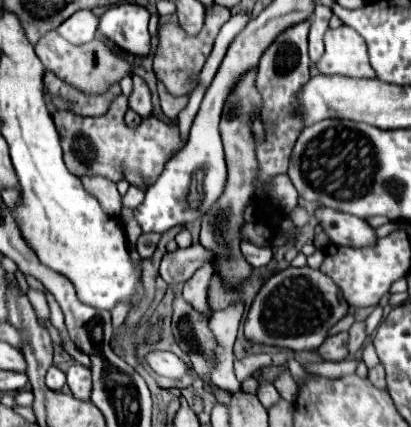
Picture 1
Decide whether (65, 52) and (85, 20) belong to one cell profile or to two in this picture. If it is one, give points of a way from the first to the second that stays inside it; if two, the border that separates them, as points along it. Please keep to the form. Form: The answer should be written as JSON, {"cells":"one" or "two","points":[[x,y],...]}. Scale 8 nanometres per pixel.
{"cells":"two","points":[[56,30],[62,37],[64,37],[66,41],[72,42],[74,45],[83,45],[84,43],[89,43],[90,41],[93,41],[98,35]]}

